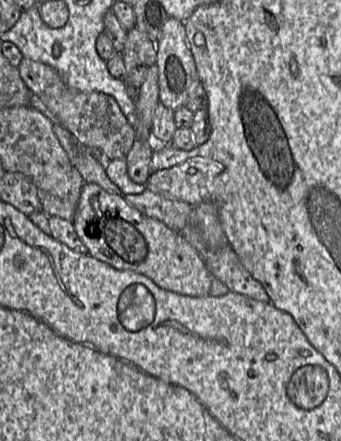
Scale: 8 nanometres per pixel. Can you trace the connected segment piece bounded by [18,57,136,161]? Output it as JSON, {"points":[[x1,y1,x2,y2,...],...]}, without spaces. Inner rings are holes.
{"points":[[26,57,21,60,18,70,30,91,40,98,84,149,99,154,103,161,126,157,136,139,135,129,114,97,102,92,82,92,70,88,52,67]]}

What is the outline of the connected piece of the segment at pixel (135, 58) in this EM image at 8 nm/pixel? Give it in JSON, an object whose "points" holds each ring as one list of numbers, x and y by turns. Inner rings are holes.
{"points":[[138,26,128,30,127,40,121,54,125,64,125,82,134,68,156,65,156,43]]}

